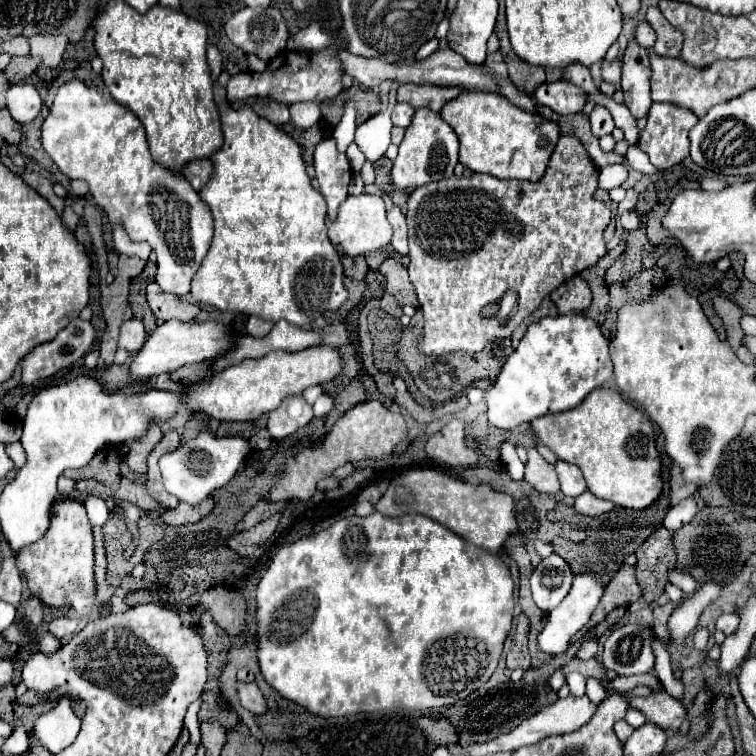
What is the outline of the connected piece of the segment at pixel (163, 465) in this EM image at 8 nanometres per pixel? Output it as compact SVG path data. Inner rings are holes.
M200 433L196 439L182 443L178 449L158 461L164 487L182 503L196 505L234 477L248 451L250 445L242 437L214 437L210 433Z

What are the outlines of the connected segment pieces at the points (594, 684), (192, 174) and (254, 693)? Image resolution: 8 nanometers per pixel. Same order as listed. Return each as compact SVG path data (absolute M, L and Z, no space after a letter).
M588 679L586 695L588 695L588 699L590 699L594 705L598 705L598 703L602 703L602 701L606 699L606 689L600 685L598 679Z
M196 159L196 161L190 161L182 167L182 173L184 177L188 179L188 183L200 191L200 187L210 179L212 175L212 161L210 159Z
M238 683L238 697L240 697L240 705L256 715L264 715L268 711L266 699L256 687L256 683Z

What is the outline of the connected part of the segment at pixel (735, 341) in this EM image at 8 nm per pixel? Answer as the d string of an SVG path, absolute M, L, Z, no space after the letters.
M714 297L714 311L718 313L718 317L724 323L726 329L726 339L730 341L730 347L736 351L742 343L740 337L744 335L740 329L740 317L742 317L742 309L730 301L728 297Z

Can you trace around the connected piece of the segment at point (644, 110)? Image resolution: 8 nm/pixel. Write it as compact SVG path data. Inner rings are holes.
M630 39L622 53L622 91L624 103L640 121L648 115L650 99L650 51Z

